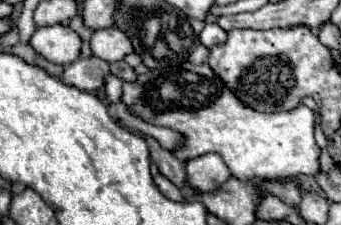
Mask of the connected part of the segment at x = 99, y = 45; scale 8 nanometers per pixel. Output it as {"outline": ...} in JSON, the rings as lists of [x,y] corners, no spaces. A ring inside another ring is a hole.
{"outline":[[[110,27],[110,29],[98,29],[92,33],[90,49],[94,57],[104,59],[106,63],[114,63],[124,59],[124,55],[132,53],[132,43],[126,33],[122,33],[116,27]]]}

